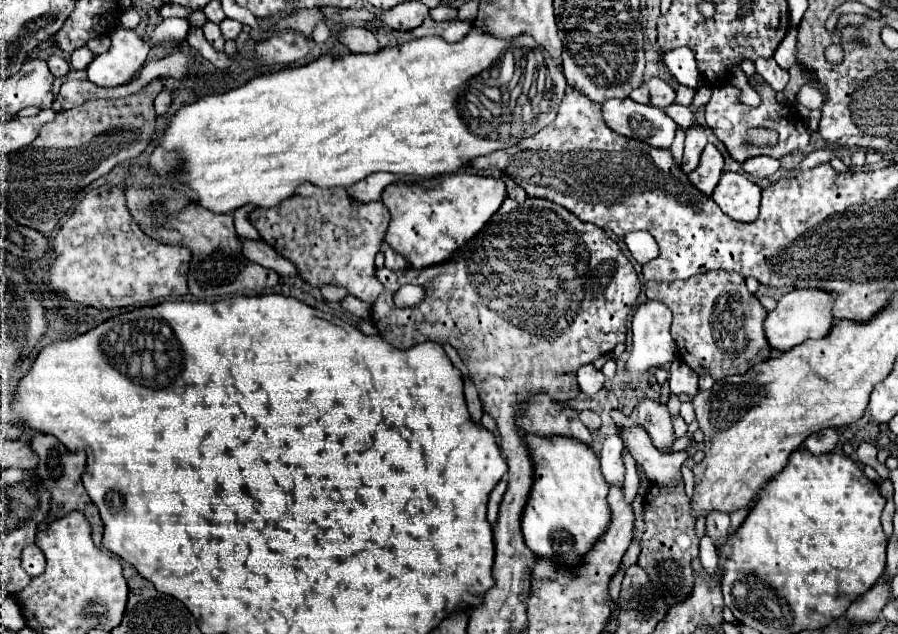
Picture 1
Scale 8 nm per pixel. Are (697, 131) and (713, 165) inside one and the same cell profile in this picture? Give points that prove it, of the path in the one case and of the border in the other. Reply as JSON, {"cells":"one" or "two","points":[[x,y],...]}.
{"cells":"two","points":[[688,176],[693,171],[697,170],[698,164],[701,160],[702,152],[705,150],[705,147],[708,145],[708,143]]}

